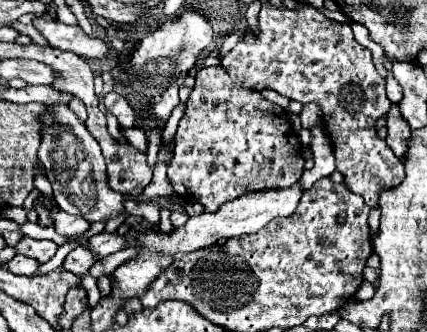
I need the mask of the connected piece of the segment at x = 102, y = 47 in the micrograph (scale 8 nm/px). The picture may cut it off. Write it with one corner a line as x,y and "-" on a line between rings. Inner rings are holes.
34,18
32,24
44,34
48,44
54,46
54,48
74,52
84,60
104,60
104,58
108,58
110,46
102,38
84,34
84,30
80,26
66,26
58,20
48,22
44,18

